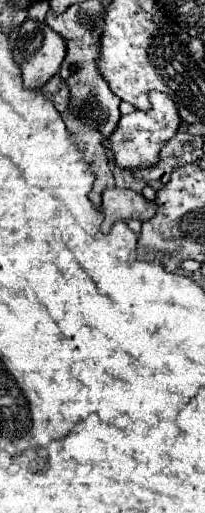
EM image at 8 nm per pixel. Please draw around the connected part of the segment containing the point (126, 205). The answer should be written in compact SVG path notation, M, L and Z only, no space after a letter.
M107 188L103 192L103 224L101 232L109 232L115 220L129 220L129 218L139 218L139 220L149 220L157 206L149 200L143 198L143 194L137 194L131 188Z

